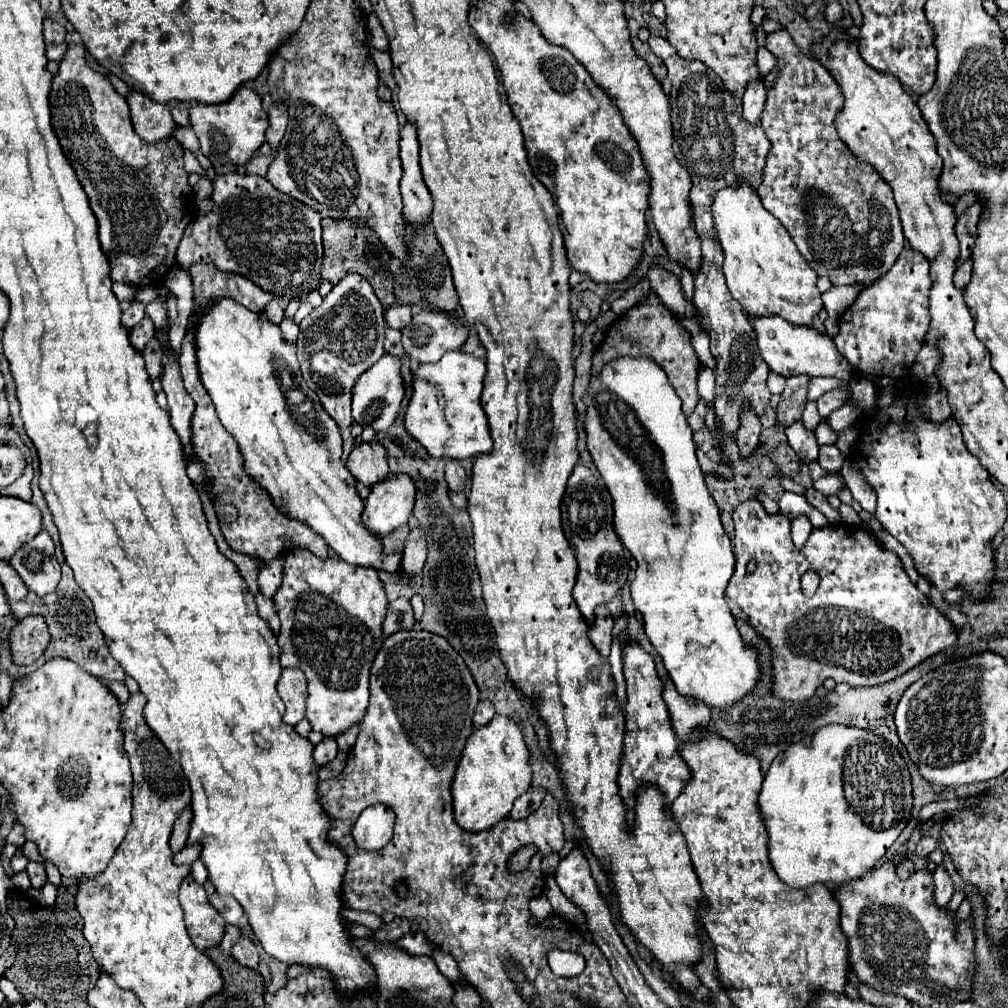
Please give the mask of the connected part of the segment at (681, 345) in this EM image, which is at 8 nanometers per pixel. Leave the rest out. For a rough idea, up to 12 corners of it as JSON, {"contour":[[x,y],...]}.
{"contour":[[656,293],[620,315],[592,379],[618,357],[654,359],[690,415],[698,357]]}

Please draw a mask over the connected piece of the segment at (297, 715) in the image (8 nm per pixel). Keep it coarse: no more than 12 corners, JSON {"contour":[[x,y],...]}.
{"contour":[[284,669],[278,693],[286,707],[282,721],[296,725],[308,695],[302,671]]}

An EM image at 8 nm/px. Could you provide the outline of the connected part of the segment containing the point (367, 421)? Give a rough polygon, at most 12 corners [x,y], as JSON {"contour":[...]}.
{"contour":[[382,355],[352,391],[352,417],[386,431],[406,393],[398,357]]}

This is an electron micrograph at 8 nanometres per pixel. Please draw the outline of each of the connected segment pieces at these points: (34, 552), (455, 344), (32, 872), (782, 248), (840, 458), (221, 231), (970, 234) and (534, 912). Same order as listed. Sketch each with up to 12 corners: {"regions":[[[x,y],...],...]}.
{"regions":[[[40,531],[8,561],[40,597],[60,583],[52,537]],[[420,311],[402,331],[410,359],[434,363],[458,351],[468,327],[446,313]],[[30,861],[26,871],[32,887],[42,889],[46,883],[44,865]],[[748,183],[714,195],[726,285],[750,319],[812,327],[818,275]],[[820,445],[818,463],[840,471],[844,455],[836,445]],[[266,177],[212,179],[178,247],[274,297],[320,283],[318,211]],[[970,205],[956,223],[960,241],[958,265],[970,257],[982,213]],[[544,895],[530,901],[530,915],[546,919],[552,915],[552,907]]]}

